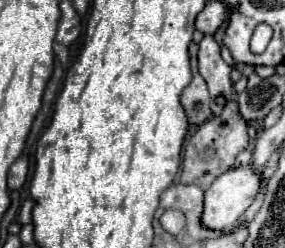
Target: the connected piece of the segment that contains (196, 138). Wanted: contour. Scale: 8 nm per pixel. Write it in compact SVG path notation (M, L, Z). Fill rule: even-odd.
M228 101L222 115L214 115L212 119L208 119L208 123L200 125L198 131L190 137L190 141L184 149L180 181L208 189L212 185L212 181L234 163L236 155L246 149L246 145L248 145L248 131L246 129L248 127L238 111L238 105L234 101Z

